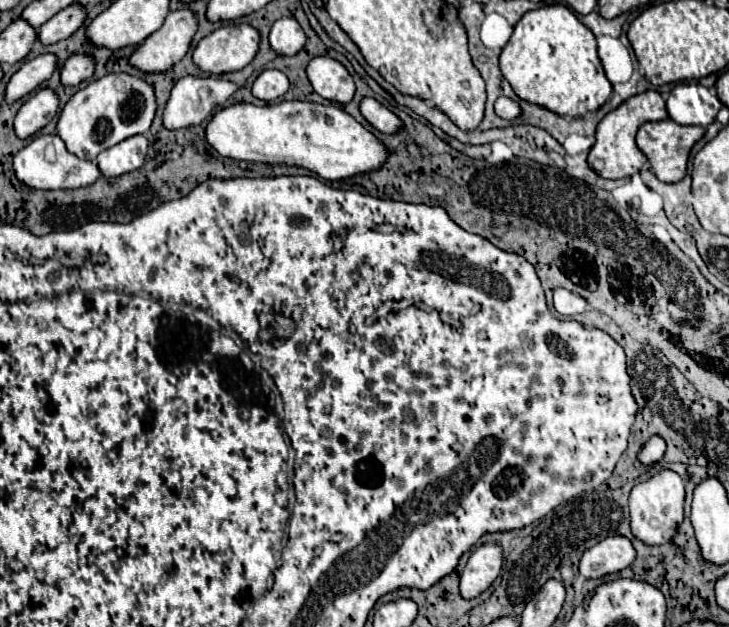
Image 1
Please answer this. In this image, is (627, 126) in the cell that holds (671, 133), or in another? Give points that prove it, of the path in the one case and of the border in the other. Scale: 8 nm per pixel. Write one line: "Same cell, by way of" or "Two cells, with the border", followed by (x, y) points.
Two cells, with the border (647, 166), (647, 157), (641, 152), (636, 143), (637, 132), (647, 122), (666, 120), (668, 117)

